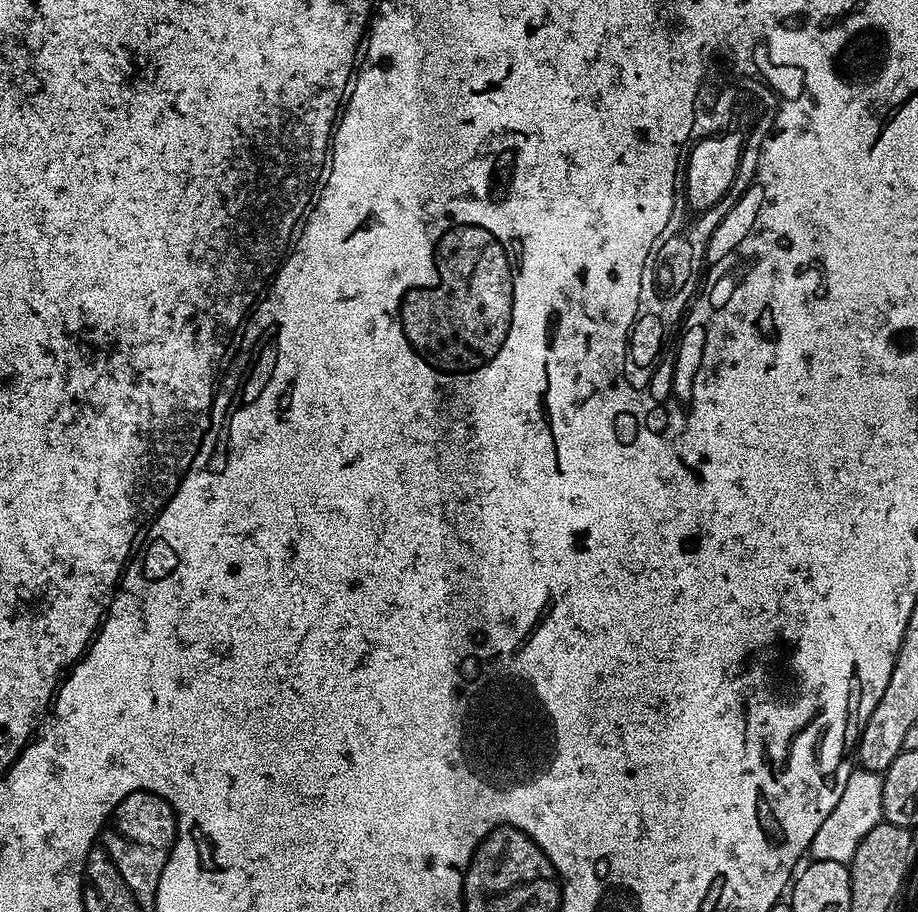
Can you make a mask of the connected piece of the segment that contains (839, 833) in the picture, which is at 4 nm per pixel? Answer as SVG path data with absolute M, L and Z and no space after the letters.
M857 767L850 773L846 782L846 790L842 790L842 798L838 798L838 806L834 806L834 810L830 810L830 814L826 814L826 822L822 822L822 826L818 826L818 834L814 834L814 838L810 842L808 852L812 860L842 862L851 865L862 838L866 838L866 834L870 834L870 830L874 830L874 826L878 826L882 822L883 785L884 777L879 772Z

